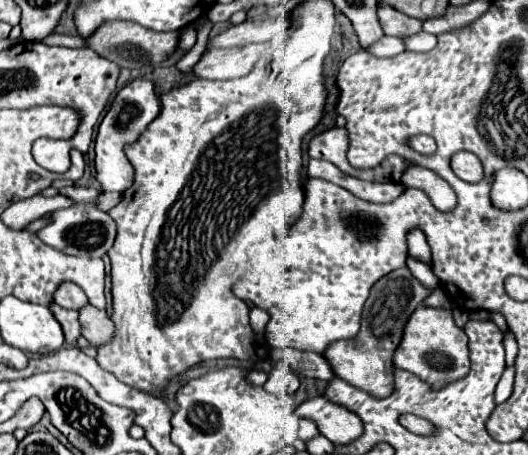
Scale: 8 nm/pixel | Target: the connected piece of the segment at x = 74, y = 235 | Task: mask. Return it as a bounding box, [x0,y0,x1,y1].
[37,185,117,257]

